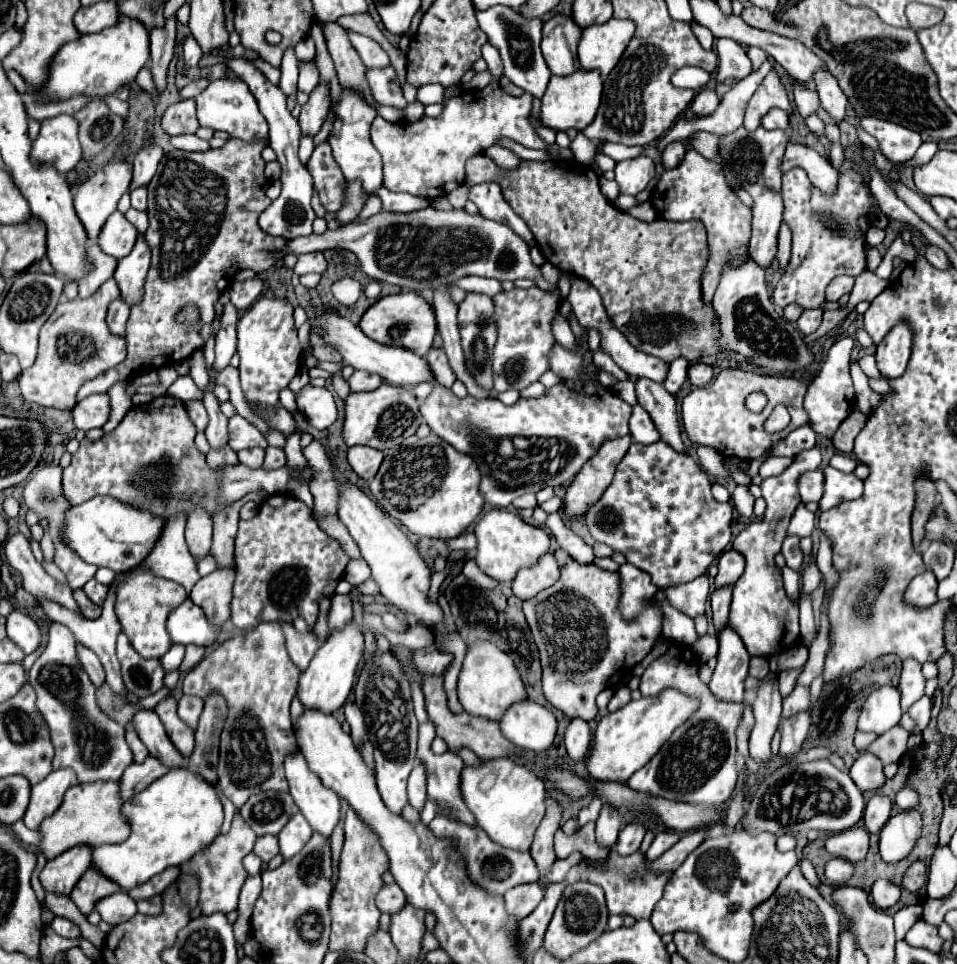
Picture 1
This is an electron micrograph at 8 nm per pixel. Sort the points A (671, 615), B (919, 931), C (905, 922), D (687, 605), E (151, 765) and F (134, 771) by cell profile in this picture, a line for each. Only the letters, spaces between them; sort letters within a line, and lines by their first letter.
A
B
C
D
E F

